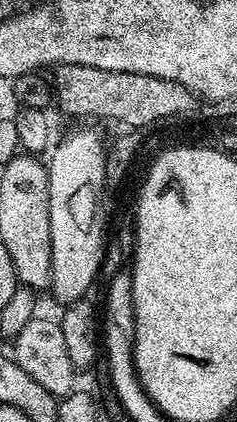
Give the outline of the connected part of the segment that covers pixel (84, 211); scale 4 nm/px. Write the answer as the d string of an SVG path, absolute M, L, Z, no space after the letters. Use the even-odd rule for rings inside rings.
M72 135L70 139L61 138L51 148L51 155L52 160L47 160L46 163L50 193L52 254L50 291L61 299L61 304L67 305L83 300L89 294L89 279L96 270L97 260L100 259L100 145L95 135Z

